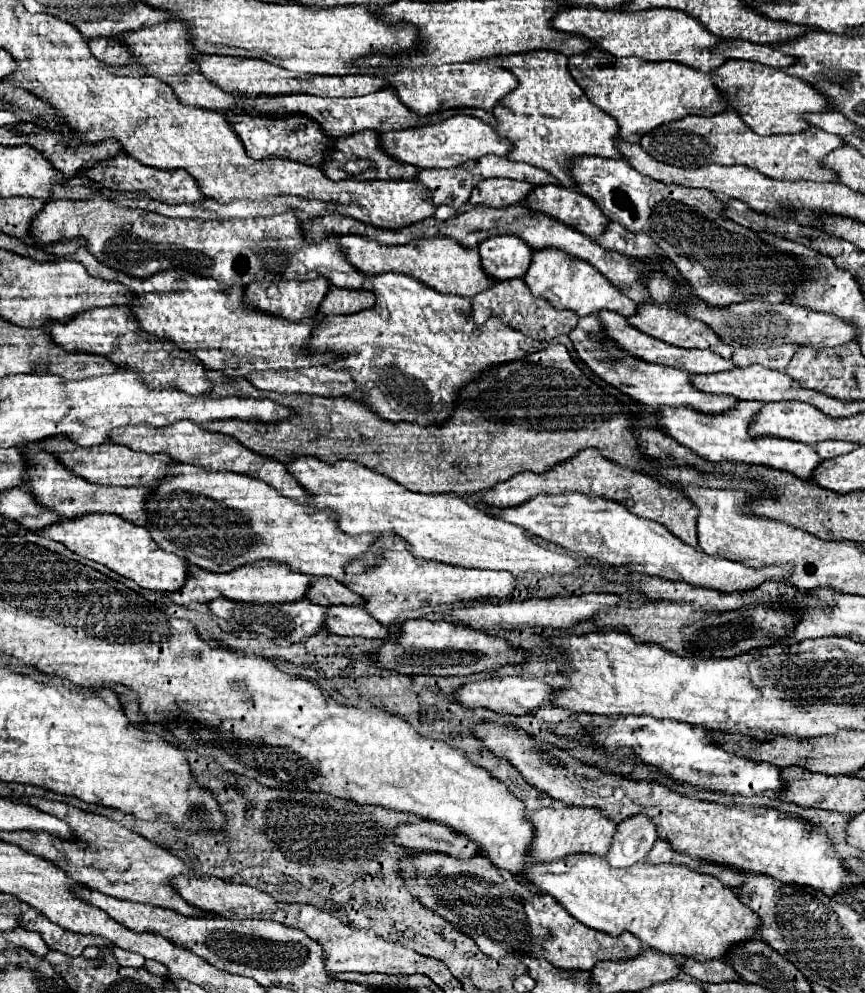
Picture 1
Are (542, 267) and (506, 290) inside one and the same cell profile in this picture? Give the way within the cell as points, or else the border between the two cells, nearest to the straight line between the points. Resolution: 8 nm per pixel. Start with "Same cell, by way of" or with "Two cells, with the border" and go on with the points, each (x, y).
Two cells, with the border (523, 278), (528, 285), (528, 290), (534, 296), (544, 298), (544, 300), (547, 300), (557, 309), (574, 311), (577, 318)

